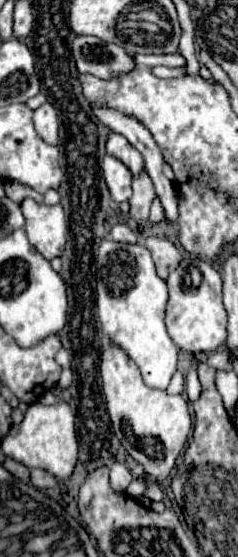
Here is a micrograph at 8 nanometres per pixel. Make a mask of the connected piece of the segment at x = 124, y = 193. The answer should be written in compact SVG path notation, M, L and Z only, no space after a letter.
M106 154L102 162L102 172L106 178L106 184L110 188L110 194L116 202L130 200L132 196L132 172L114 156Z

